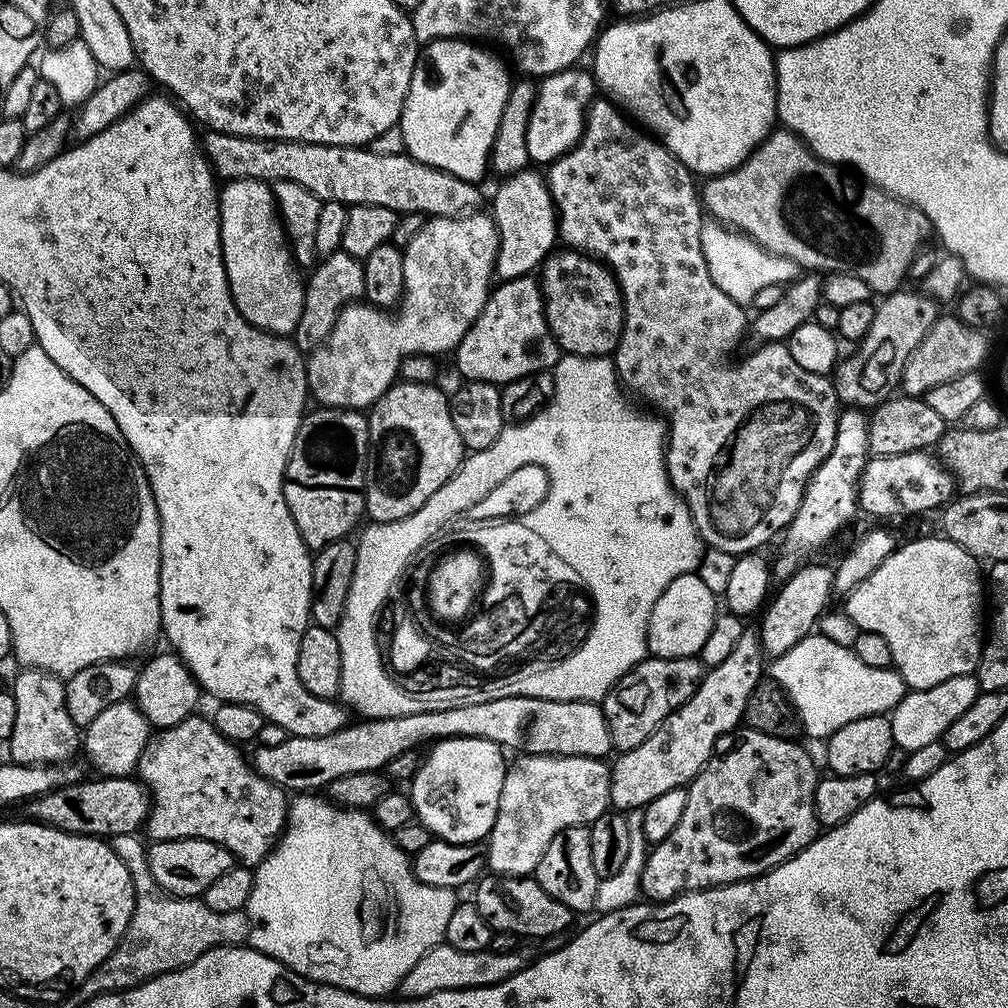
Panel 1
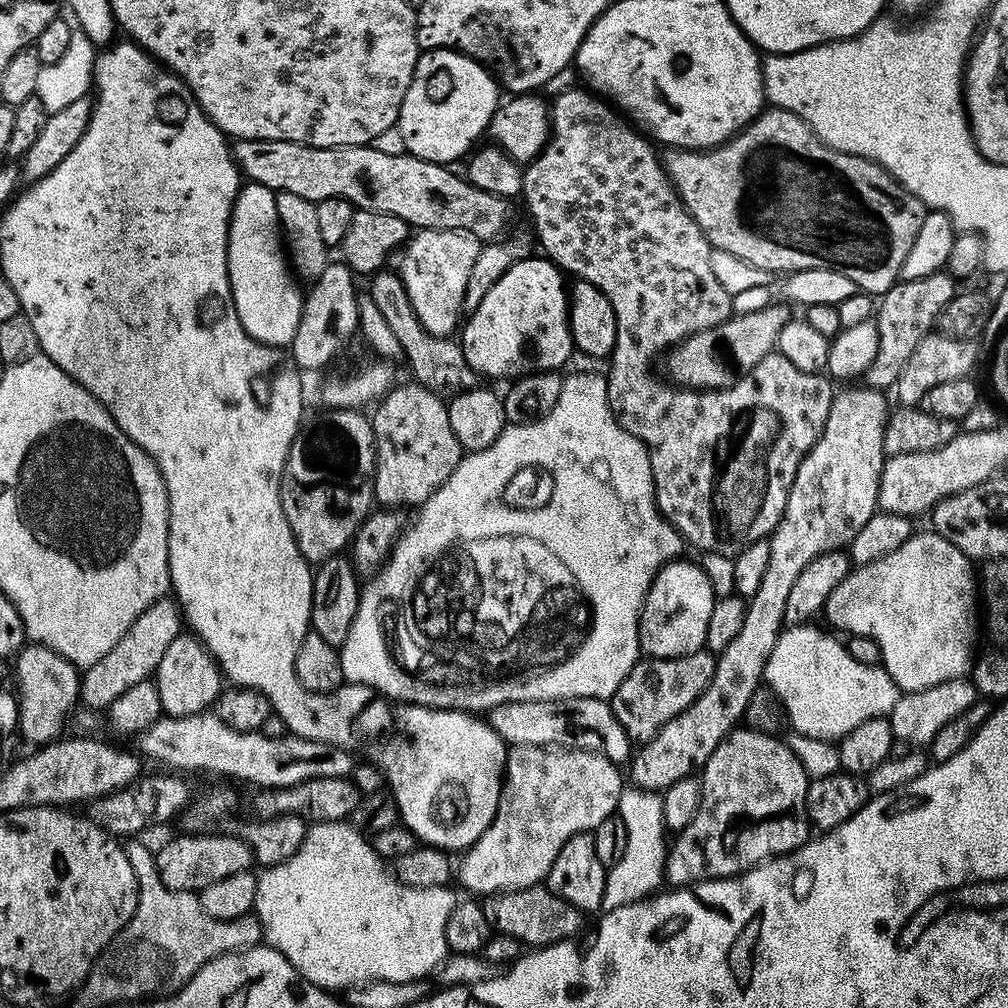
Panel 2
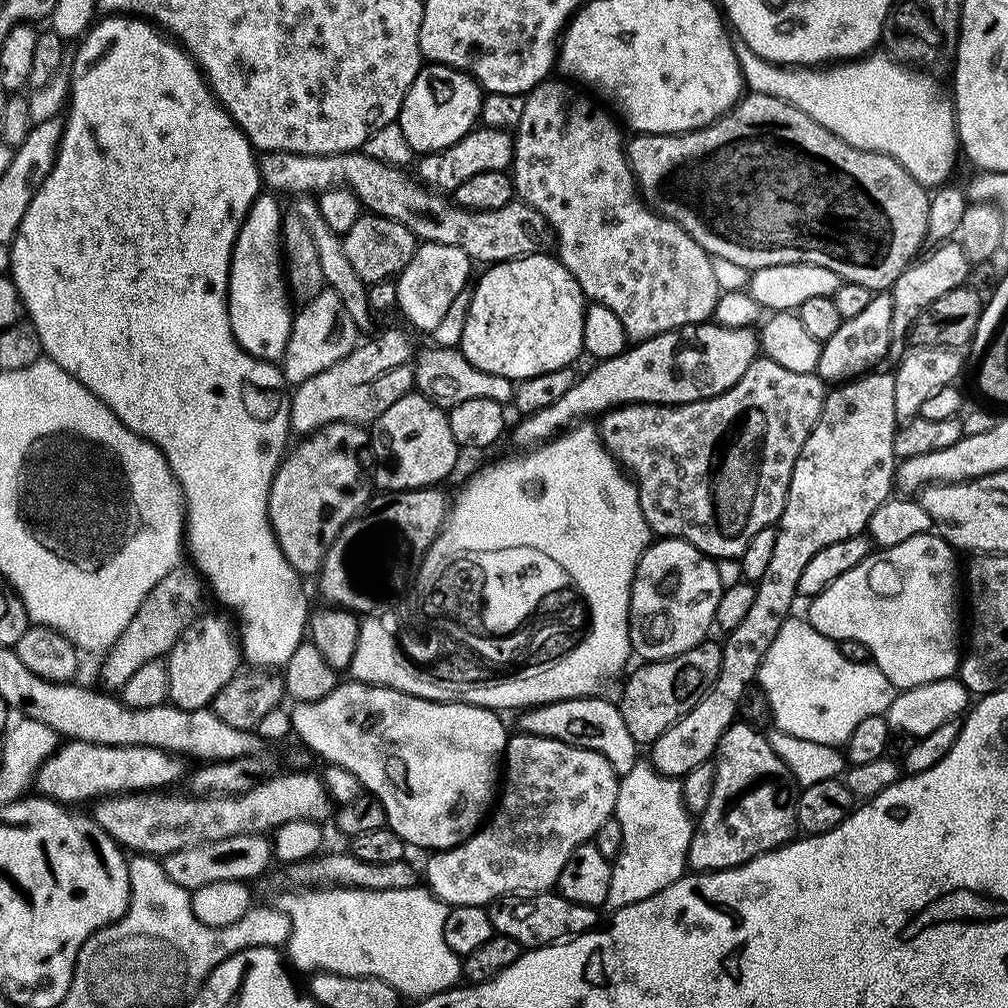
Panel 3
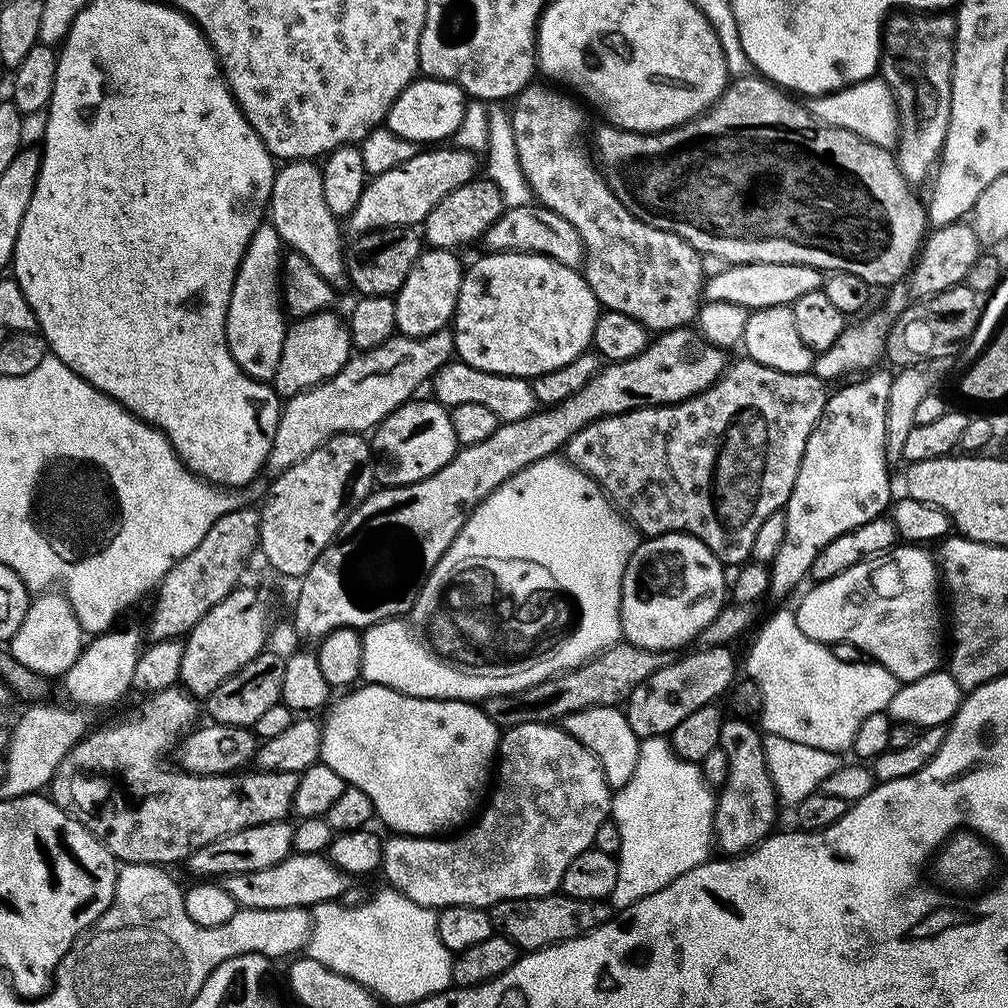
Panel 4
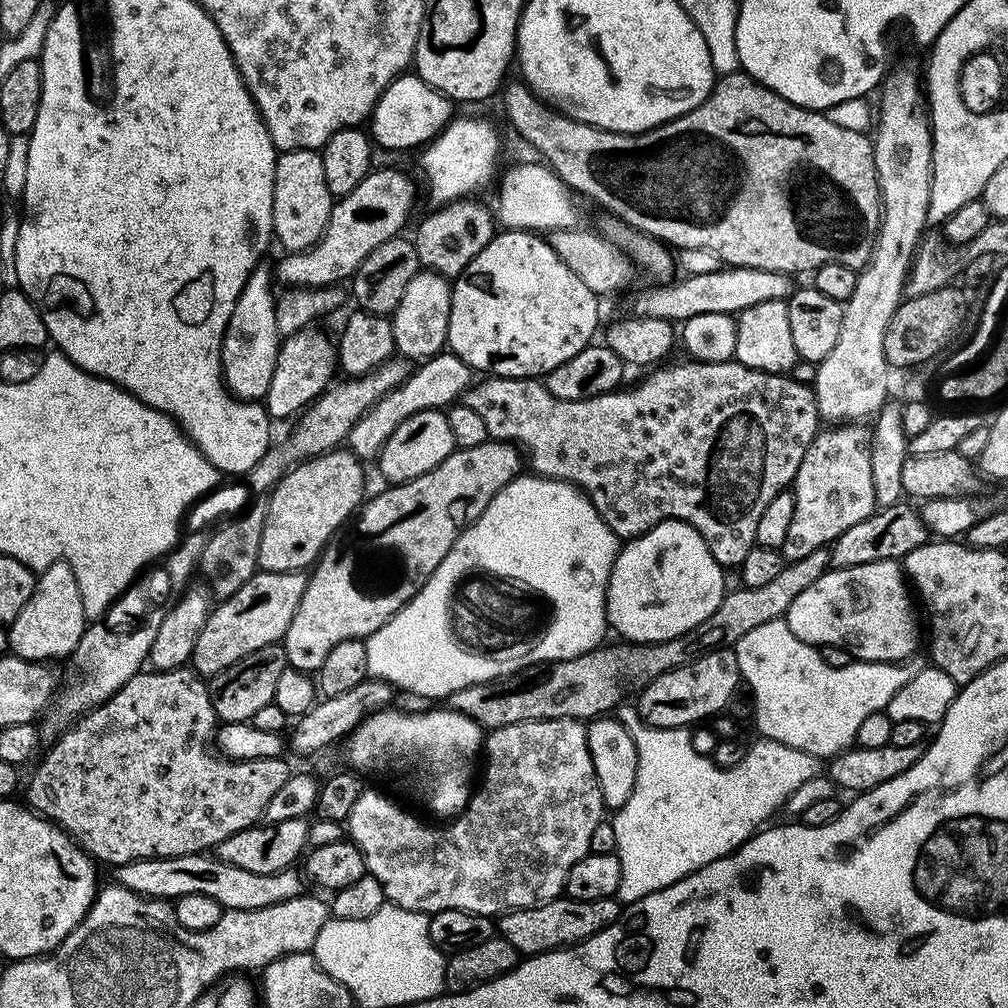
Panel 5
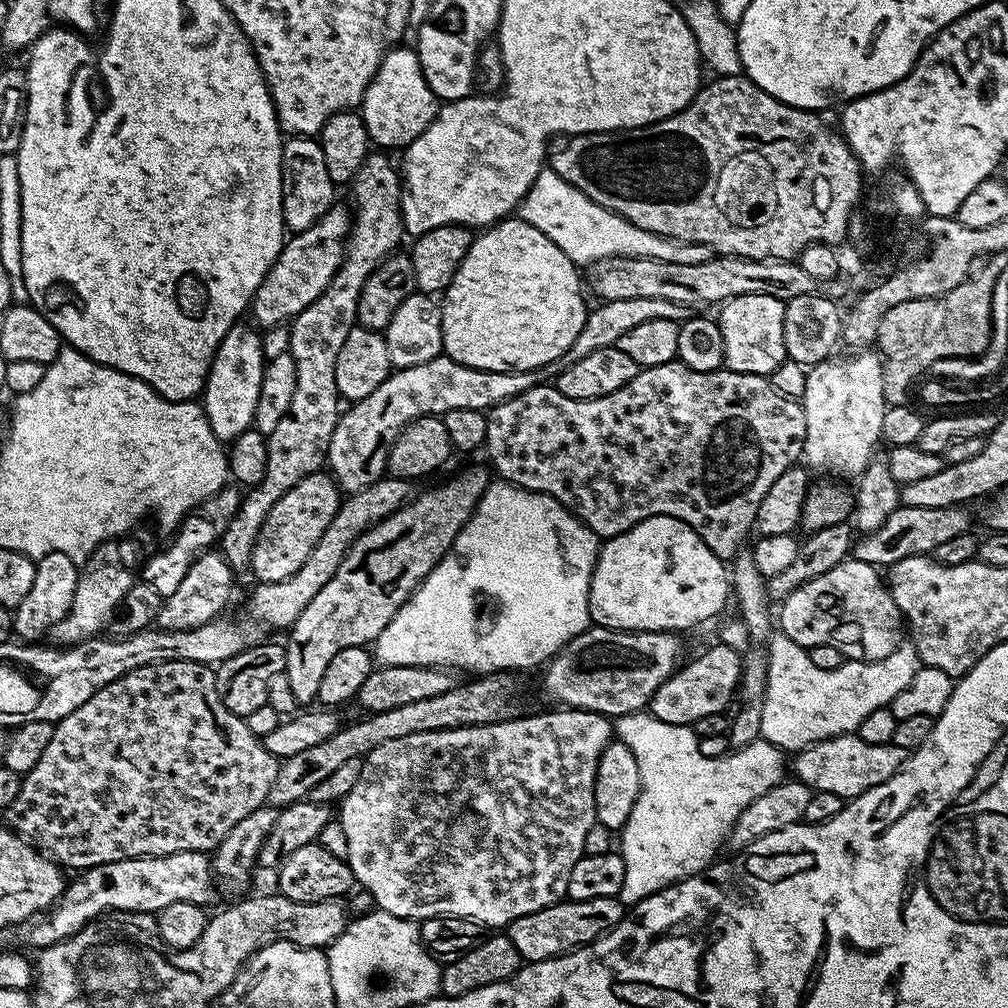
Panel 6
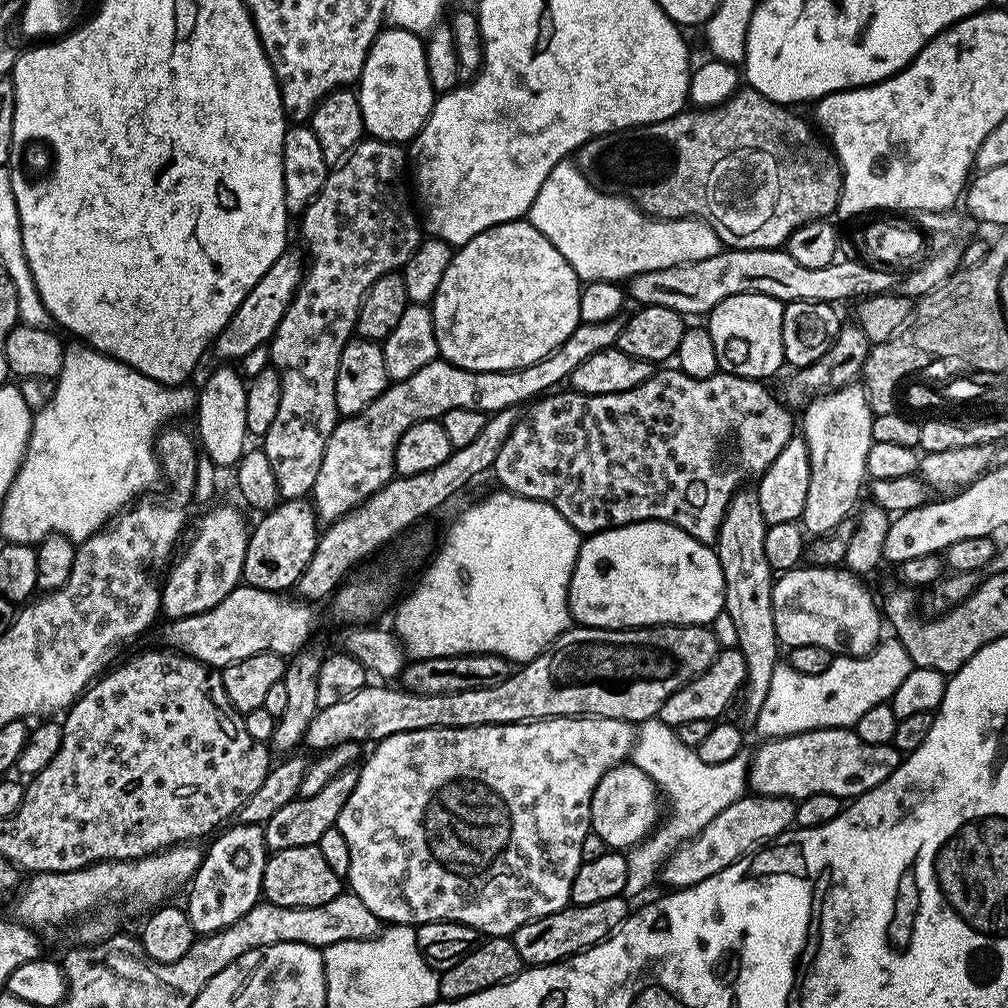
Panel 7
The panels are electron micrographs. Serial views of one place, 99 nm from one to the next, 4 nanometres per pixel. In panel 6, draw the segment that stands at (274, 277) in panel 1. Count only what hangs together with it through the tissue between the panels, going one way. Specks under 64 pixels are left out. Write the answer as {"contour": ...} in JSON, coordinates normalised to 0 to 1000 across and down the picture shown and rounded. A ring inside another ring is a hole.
{"contour":[[[235,319],[226,328],[224,335],[220,335],[210,356],[200,390],[202,412],[206,414],[212,431],[220,438],[233,438],[241,429],[251,424],[256,407],[256,395],[260,391],[264,360],[260,333],[249,320],[242,320]]]}

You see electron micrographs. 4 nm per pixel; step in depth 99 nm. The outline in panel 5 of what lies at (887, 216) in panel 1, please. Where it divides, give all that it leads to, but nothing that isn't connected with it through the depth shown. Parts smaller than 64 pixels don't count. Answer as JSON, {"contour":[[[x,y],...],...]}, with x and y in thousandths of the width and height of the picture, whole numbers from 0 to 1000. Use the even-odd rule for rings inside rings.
{"contour":[[[735,69],[714,75],[706,84],[706,92],[699,97],[688,109],[679,115],[669,117],[660,123],[646,127],[644,131],[606,131],[566,119],[551,109],[545,109],[530,94],[527,87],[519,78],[505,78],[497,86],[494,99],[500,102],[500,115],[508,122],[508,127],[520,139],[528,142],[528,147],[533,151],[535,158],[547,167],[550,174],[556,176],[568,191],[580,194],[591,202],[596,202],[605,210],[614,221],[623,223],[640,234],[648,234],[656,242],[662,242],[668,247],[699,246],[707,255],[714,254],[722,264],[731,266],[751,266],[765,270],[802,270],[813,266],[816,262],[831,260],[835,264],[843,264],[850,268],[861,261],[865,255],[865,248],[869,245],[869,232],[873,224],[873,186],[867,165],[866,136],[861,131],[839,129],[839,125],[831,125],[823,121],[823,117],[816,110],[808,107],[797,107],[780,97],[776,97],[768,89],[758,83],[753,83],[747,75]]]}

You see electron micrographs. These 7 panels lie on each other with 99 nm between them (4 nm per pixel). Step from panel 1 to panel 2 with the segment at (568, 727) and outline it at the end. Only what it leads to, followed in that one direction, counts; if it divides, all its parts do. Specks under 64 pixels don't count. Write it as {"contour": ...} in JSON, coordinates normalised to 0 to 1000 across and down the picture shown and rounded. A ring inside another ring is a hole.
{"contour":[[[518,692],[514,696],[495,698],[483,703],[482,713],[484,719],[500,733],[501,739],[504,740],[551,740],[568,746],[591,746],[612,760],[622,759],[629,746],[628,735],[623,733],[621,724],[617,724],[613,712],[609,712],[606,697],[597,694],[573,692],[572,694],[534,696],[530,692]],[[209,705],[197,706],[185,712],[160,709],[145,725],[134,731],[134,741],[140,751],[160,754],[164,763],[179,768],[215,766],[234,774],[247,774],[255,783],[283,782],[308,772],[348,771],[350,747],[323,736],[312,736],[299,730],[264,732],[256,726],[228,724]]]}

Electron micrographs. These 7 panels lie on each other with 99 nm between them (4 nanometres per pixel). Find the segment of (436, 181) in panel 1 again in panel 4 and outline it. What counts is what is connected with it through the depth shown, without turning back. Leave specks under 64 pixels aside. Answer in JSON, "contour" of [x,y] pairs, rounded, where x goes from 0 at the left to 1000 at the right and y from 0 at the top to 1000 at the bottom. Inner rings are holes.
{"contour":[[[525,200],[513,206],[501,205],[494,220],[490,220],[490,224],[486,224],[486,228],[482,228],[478,242],[479,245],[482,244],[481,247],[484,250],[535,250],[537,254],[546,256],[563,266],[574,267],[579,260],[579,241],[577,236],[573,236],[573,230],[569,228],[569,224],[565,224],[565,220],[562,220],[562,216],[558,216],[558,212],[550,212],[550,208],[532,200]]]}

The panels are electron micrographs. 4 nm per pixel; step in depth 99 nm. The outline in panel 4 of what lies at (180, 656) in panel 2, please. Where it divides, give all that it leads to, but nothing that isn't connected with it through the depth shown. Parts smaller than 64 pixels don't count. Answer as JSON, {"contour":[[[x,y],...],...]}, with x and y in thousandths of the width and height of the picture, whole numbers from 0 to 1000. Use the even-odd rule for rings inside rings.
{"contour":[[[236,581],[204,613],[200,613],[186,627],[181,647],[178,678],[184,687],[195,692],[205,692],[244,657],[263,646],[266,622],[270,619],[270,591],[258,583]]]}

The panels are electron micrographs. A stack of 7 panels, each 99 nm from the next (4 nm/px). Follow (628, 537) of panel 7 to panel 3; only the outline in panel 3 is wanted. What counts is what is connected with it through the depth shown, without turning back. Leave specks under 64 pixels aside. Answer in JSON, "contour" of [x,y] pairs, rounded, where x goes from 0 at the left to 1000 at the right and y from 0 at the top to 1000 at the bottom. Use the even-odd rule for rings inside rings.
{"contour":[[[652,535],[637,550],[627,574],[627,588],[623,602],[623,628],[627,646],[636,656],[660,655],[677,649],[703,634],[710,617],[712,593],[718,588],[719,576],[714,576],[711,557],[680,536]]]}

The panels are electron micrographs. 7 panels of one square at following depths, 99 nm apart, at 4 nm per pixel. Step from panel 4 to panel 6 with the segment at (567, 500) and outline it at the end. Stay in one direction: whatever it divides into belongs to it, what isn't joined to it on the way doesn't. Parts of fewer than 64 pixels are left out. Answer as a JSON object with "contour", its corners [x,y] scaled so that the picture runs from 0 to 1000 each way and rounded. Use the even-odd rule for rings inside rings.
{"contour":[[[488,478],[485,479],[483,486],[480,488],[480,493],[474,498],[474,502],[472,503],[472,508],[467,512],[462,518],[462,522],[459,526],[454,530],[454,534],[450,534],[450,538],[448,539],[448,545],[445,546],[441,550],[440,553],[435,558],[435,562],[431,562],[431,565],[423,574],[418,577],[413,583],[413,588],[410,589],[407,594],[397,602],[395,605],[395,609],[391,609],[391,613],[387,613],[387,617],[383,621],[383,625],[379,625],[379,629],[376,631],[374,635],[371,636],[371,651],[374,656],[378,660],[386,659],[387,661],[427,661],[428,663],[455,663],[457,668],[460,669],[483,669],[486,667],[506,667],[509,665],[517,665],[516,663],[532,663],[535,664],[537,661],[544,658],[548,652],[552,651],[557,647],[557,645],[564,639],[565,636],[570,633],[573,629],[577,629],[582,625],[585,621],[585,616],[583,614],[583,590],[585,589],[585,573],[589,569],[589,562],[591,561],[591,555],[593,554],[593,550],[595,549],[595,542],[597,536],[596,533],[590,532],[583,523],[576,518],[572,512],[568,510],[568,508],[563,507],[563,505],[560,504],[555,500],[554,497],[551,496],[548,492],[543,492],[542,490],[538,490],[537,488],[524,488],[520,484],[514,484],[510,480],[506,480],[503,478]],[[481,591],[482,593],[490,593],[490,597],[494,597],[494,601],[496,601],[496,612],[489,617],[486,621],[480,614],[475,615],[473,611],[471,611],[472,601],[476,599],[476,595]]]}

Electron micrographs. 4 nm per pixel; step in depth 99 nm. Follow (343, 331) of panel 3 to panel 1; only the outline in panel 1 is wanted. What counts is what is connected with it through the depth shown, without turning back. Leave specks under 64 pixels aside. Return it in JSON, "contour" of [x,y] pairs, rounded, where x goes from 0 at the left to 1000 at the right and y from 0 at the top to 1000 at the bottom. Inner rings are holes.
{"contour":[[[338,248],[320,255],[305,271],[302,284],[302,299],[300,300],[300,315],[296,319],[292,330],[292,340],[299,349],[308,351],[313,345],[319,343],[323,339],[327,327],[331,327],[331,319],[335,319],[337,309],[344,302],[356,299],[360,295],[360,267],[361,263],[358,258]]]}

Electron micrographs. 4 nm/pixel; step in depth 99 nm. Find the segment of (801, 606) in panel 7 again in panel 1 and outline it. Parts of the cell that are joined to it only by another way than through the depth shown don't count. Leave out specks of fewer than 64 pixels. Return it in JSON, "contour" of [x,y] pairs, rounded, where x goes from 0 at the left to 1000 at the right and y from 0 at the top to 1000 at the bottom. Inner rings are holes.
{"contour":[[[936,531],[917,532],[902,540],[894,539],[863,573],[840,588],[837,603],[852,626],[875,629],[875,633],[883,637],[888,666],[902,684],[931,681],[931,677],[938,677],[938,673],[963,671],[978,634],[978,579],[971,563],[968,553],[954,546],[954,542],[938,536]]]}

